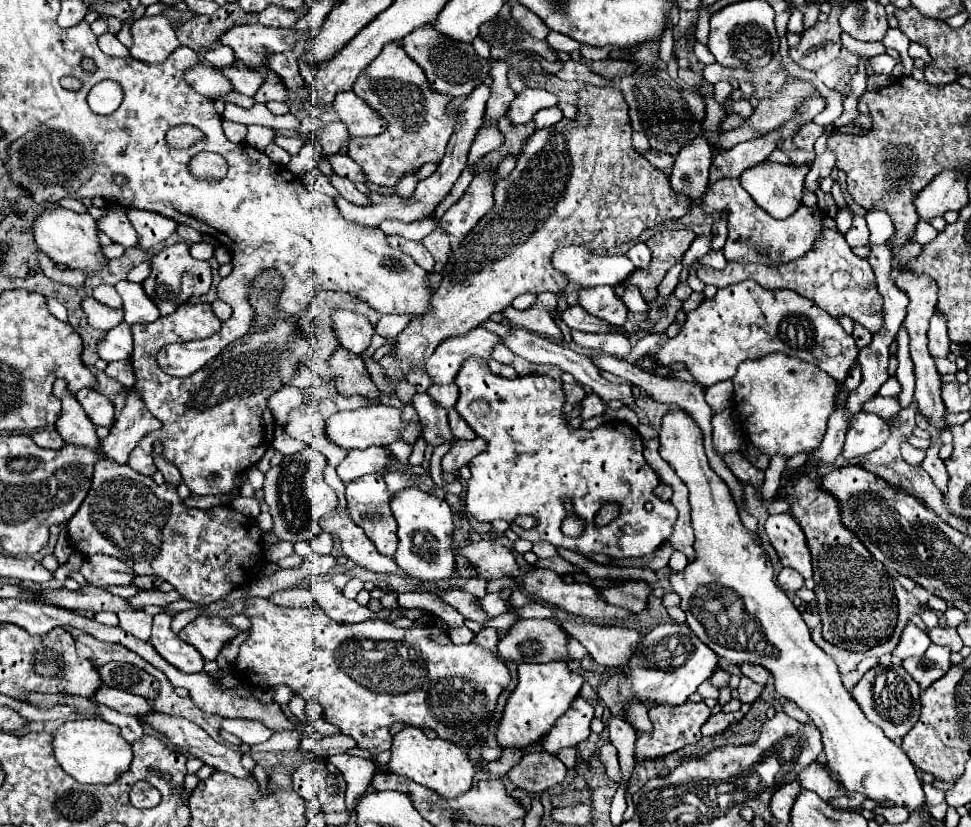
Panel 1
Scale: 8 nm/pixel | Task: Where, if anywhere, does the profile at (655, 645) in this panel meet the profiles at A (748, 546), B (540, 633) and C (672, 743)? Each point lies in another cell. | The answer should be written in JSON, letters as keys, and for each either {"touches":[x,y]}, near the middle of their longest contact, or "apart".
{"A":{"touches":[701,641]},"B":"apart","C":{"touches":[669,704]}}

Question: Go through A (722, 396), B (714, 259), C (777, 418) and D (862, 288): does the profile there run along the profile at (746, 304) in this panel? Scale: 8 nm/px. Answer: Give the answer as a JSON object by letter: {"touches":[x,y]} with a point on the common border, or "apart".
{"A":{"touches":[718,382]},"B":"apart","C":{"touches":[792,357]},"D":{"touches":[782,288]}}

